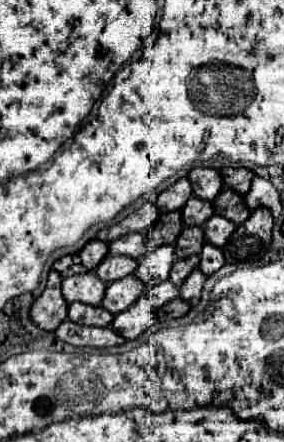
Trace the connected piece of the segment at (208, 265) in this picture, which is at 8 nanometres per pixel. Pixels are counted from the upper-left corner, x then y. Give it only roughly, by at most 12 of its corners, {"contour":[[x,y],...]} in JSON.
{"contour":[[211,243],[201,251],[199,269],[205,275],[223,267],[223,251]]}

